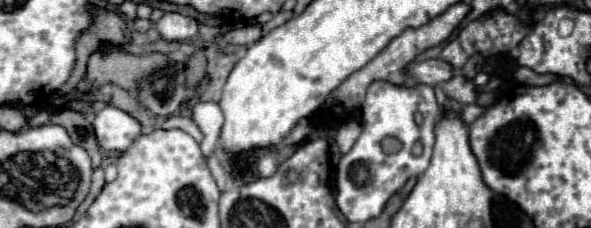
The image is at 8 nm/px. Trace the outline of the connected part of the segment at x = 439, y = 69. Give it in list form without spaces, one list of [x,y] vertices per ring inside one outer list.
[[[428,59],[422,63],[412,63],[408,67],[408,73],[414,81],[434,87],[438,83],[450,81],[454,77],[454,67],[442,59]]]

